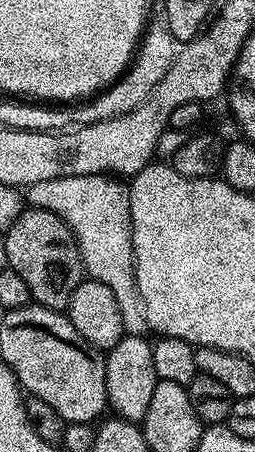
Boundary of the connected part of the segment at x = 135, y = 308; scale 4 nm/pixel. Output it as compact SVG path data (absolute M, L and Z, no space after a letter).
M111 174L79 175L78 177L54 177L50 181L38 181L26 189L28 207L41 207L62 217L74 233L87 278L102 281L114 293L118 309L122 309L122 325L130 335L144 335L149 330L142 293L136 280L136 260L132 258L132 218L127 186Z

